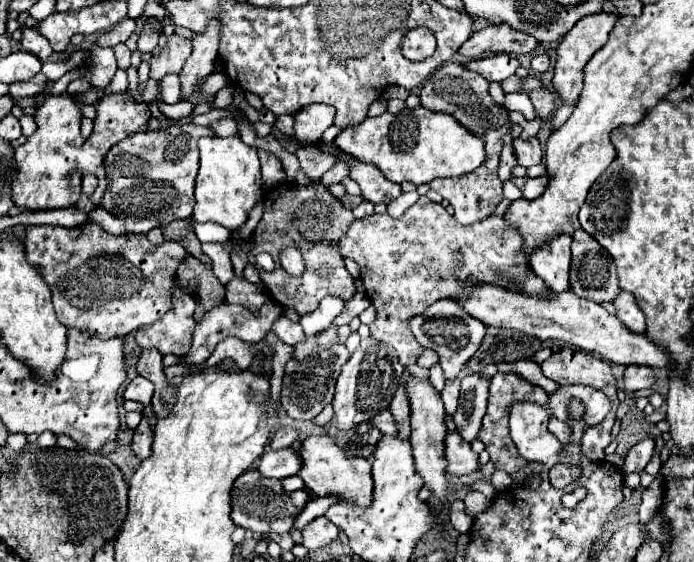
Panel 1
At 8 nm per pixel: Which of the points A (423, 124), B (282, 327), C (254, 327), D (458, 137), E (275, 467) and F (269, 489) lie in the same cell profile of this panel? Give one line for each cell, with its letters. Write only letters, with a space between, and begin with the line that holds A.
A D
B
C
E
F

